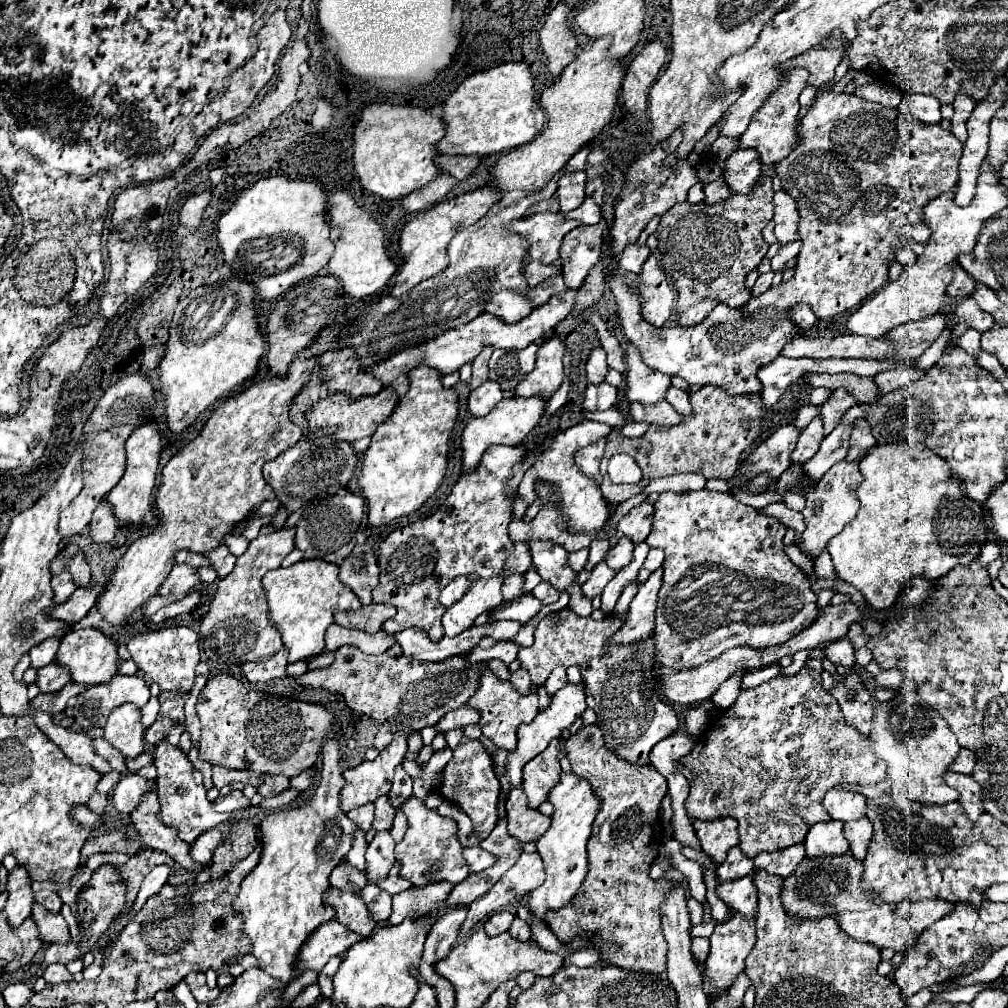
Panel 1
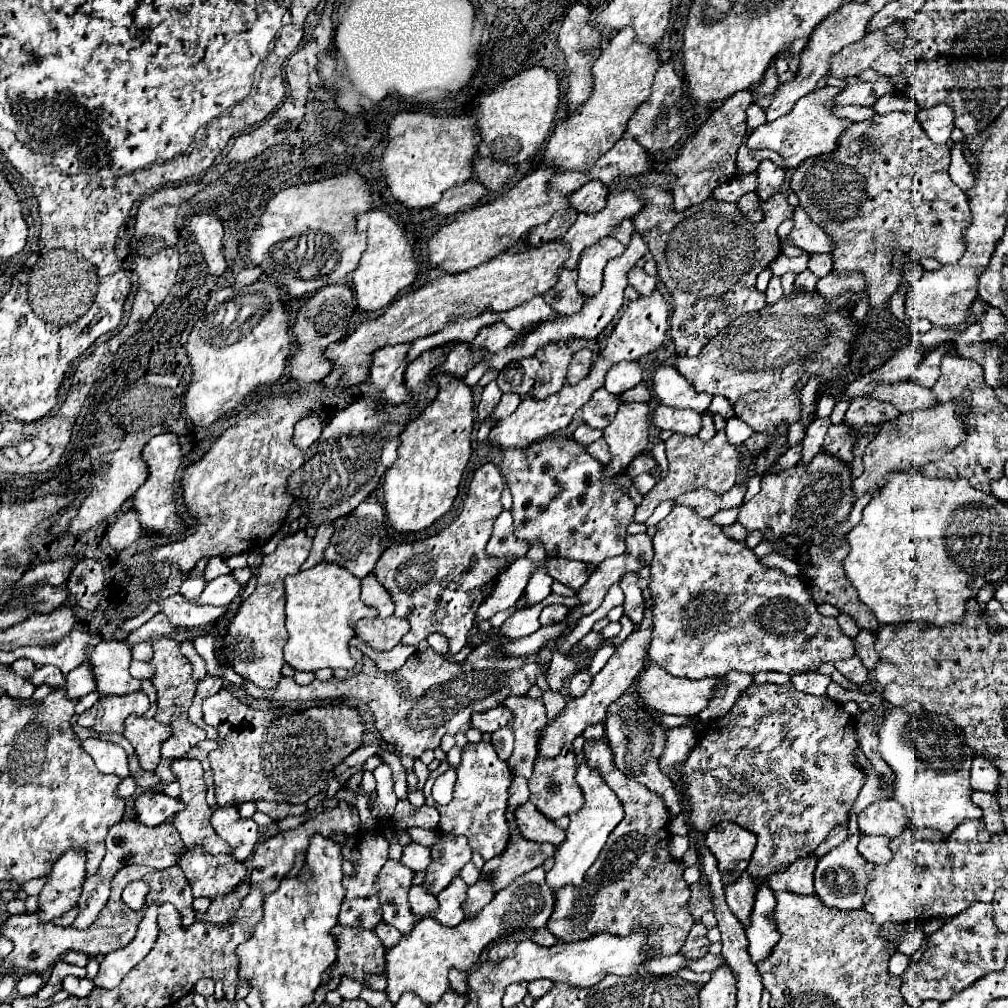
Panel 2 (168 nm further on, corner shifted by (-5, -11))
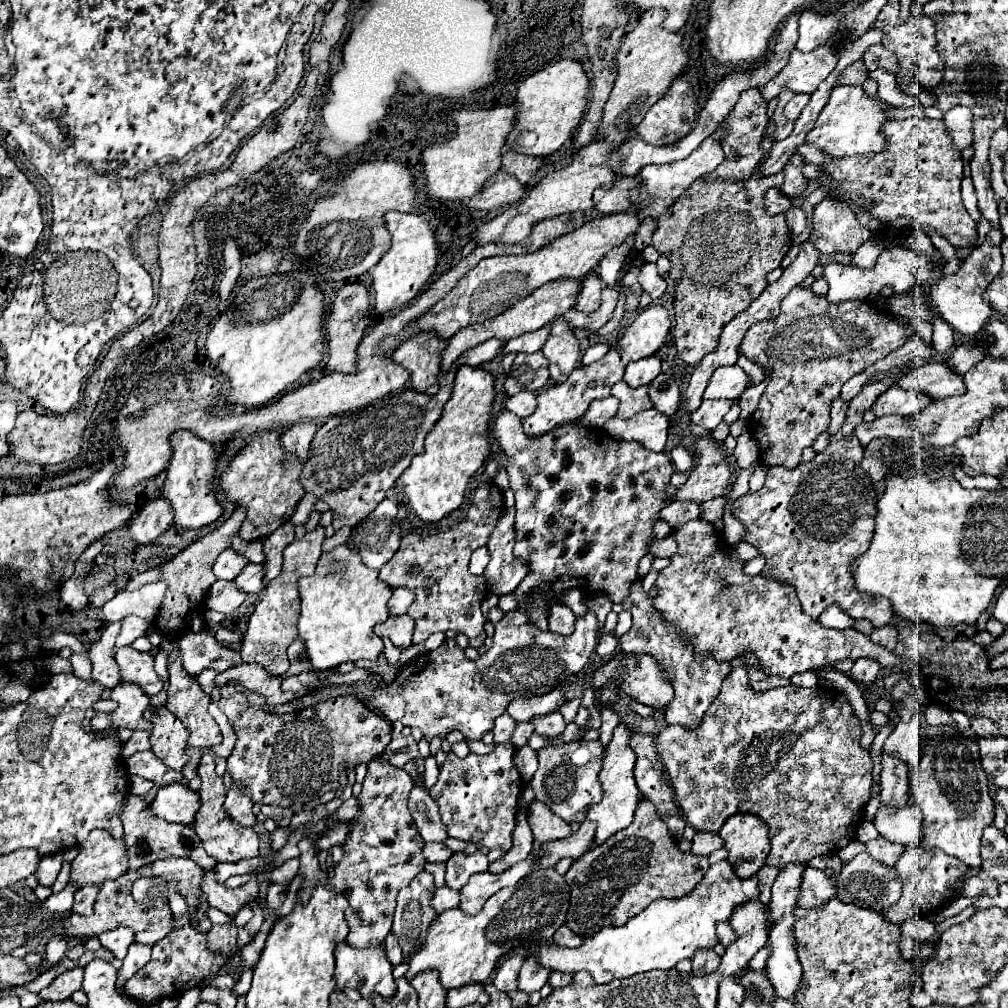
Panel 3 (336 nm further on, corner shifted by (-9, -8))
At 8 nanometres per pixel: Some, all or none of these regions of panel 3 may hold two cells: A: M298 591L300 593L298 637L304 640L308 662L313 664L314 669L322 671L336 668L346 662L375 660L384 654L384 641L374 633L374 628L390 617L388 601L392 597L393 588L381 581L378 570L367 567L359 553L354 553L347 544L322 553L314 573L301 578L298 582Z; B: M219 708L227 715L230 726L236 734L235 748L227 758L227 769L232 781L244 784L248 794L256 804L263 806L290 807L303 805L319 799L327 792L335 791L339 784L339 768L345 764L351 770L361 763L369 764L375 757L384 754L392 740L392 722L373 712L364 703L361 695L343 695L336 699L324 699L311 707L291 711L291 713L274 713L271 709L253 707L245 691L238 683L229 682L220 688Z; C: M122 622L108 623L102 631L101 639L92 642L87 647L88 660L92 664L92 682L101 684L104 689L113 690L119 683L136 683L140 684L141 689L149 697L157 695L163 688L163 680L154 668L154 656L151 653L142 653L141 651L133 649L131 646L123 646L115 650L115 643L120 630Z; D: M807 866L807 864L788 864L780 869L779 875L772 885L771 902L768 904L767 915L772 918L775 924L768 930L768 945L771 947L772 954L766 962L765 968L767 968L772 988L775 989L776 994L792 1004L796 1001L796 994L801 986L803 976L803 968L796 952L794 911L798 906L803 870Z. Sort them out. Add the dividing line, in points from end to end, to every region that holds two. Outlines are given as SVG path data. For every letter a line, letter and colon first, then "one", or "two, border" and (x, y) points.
A: one
B: one
C: two, border (116, 650), (114, 658), (122, 681)
D: one

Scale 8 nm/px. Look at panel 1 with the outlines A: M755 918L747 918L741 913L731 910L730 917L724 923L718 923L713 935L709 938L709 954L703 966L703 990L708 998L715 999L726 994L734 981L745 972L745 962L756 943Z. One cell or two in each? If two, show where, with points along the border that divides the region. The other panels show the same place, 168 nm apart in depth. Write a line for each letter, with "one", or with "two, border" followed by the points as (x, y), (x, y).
A: one

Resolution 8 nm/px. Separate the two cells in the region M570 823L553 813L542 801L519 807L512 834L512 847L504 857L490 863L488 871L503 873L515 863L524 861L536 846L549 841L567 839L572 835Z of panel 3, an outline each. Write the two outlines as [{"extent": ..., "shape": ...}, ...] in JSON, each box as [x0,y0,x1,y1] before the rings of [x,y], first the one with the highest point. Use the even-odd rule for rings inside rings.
[{"extent":[528,801,572,846],"shape":[[[542,801],[528,803],[528,822],[533,832],[536,846],[549,841],[567,839],[572,835],[570,823],[553,813]]]},{"extent":[488,806,535,874],"shape":[[[521,806],[516,814],[511,849],[507,851],[504,857],[490,863],[488,871],[493,874],[503,873],[509,867],[513,867],[515,863],[524,861],[535,847],[533,832],[531,832],[531,826],[528,822],[528,808],[527,806]]]}]

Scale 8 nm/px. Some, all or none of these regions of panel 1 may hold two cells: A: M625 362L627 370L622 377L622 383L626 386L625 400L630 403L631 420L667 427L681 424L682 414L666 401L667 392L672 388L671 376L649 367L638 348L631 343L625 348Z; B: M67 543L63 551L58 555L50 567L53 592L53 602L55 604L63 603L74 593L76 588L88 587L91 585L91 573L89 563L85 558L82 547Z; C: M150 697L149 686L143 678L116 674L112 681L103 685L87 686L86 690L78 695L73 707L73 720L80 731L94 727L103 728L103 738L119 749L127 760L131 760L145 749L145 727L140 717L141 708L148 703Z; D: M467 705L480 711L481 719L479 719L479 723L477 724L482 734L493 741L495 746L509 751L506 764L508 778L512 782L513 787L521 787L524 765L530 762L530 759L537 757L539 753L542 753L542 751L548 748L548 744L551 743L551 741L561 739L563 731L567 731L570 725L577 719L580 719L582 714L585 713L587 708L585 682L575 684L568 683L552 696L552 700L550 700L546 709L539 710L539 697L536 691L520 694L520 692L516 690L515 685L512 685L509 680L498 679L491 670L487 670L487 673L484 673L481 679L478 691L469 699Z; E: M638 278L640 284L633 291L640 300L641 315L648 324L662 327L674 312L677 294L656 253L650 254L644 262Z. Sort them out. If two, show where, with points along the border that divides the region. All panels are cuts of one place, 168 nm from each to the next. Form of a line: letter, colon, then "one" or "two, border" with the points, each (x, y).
A: two, border (665, 400), (653, 403), (635, 401), (630, 404)
B: two, border (53, 576), (67, 571), (77, 587)
C: two, border (140, 708), (130, 702), (117, 706), (108, 715), (103, 728)
D: two, border (539, 710), (530, 721), (521, 724), (516, 729), (516, 746), (509, 752)
E: one

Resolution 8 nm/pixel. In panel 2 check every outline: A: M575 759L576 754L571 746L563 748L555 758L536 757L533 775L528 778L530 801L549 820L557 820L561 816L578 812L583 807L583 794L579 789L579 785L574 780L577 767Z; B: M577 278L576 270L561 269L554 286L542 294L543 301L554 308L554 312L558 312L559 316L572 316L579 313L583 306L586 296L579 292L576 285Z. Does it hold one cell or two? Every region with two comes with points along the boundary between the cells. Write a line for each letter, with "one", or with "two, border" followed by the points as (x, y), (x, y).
A: one
B: one

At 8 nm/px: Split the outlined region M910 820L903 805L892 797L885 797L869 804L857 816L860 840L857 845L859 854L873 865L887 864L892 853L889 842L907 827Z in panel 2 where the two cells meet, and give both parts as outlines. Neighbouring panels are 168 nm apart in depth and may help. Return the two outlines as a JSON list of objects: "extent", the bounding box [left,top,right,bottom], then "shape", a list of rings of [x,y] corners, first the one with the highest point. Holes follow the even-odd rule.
[{"extent":[857,797,909,839],"shape":[[[885,797],[869,804],[857,816],[858,831],[861,835],[882,835],[894,839],[909,823],[903,805],[892,797]]]},{"extent":[857,835,892,865],"shape":[[[861,835],[857,849],[867,862],[873,865],[887,864],[892,858],[889,849],[891,839],[882,835]]]}]

